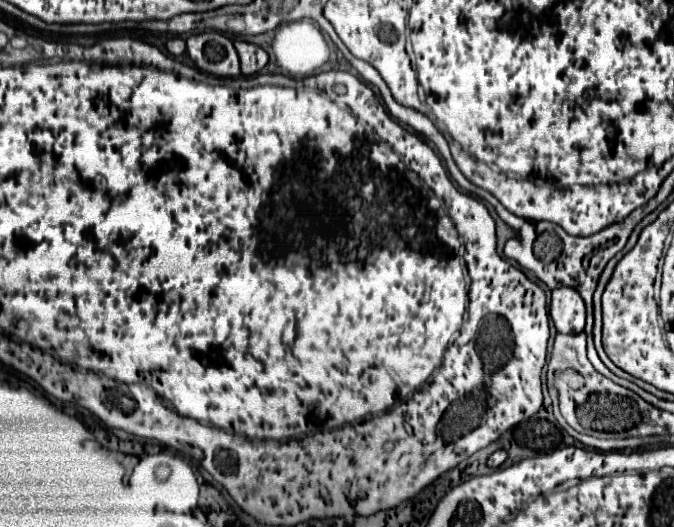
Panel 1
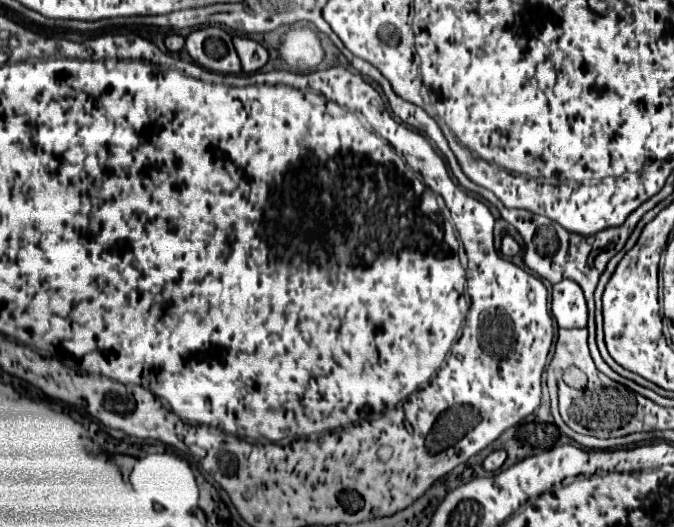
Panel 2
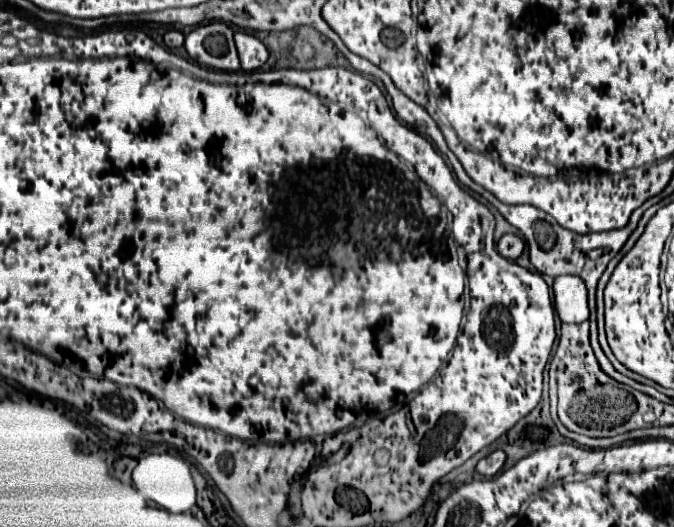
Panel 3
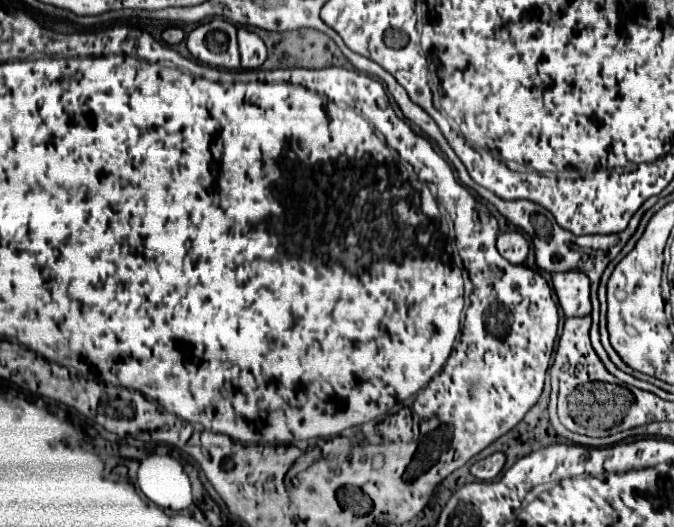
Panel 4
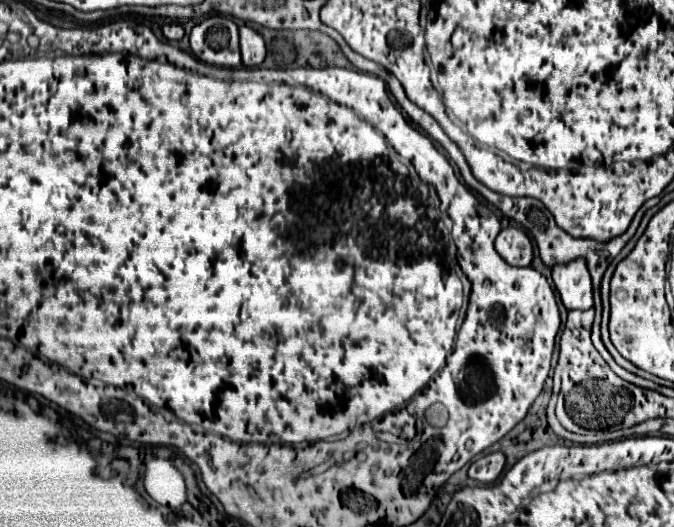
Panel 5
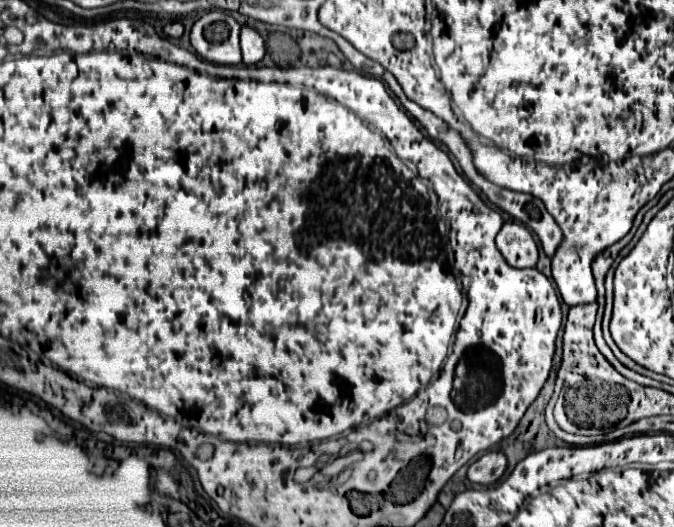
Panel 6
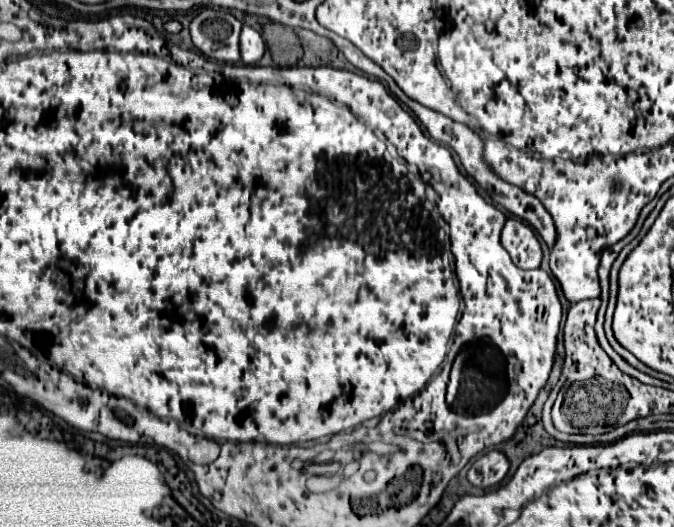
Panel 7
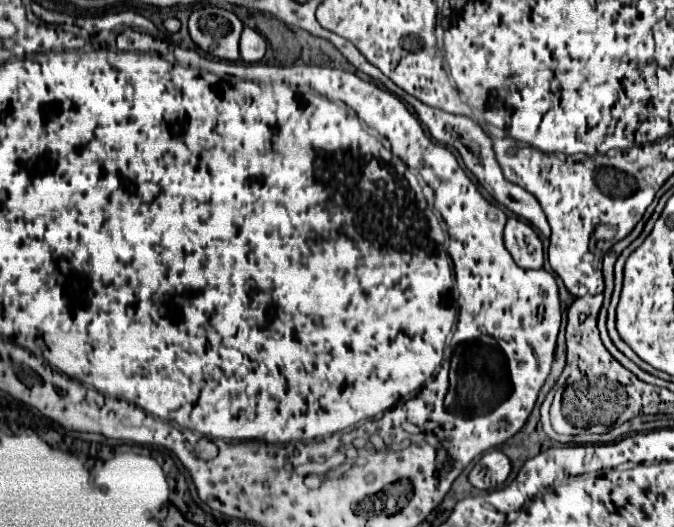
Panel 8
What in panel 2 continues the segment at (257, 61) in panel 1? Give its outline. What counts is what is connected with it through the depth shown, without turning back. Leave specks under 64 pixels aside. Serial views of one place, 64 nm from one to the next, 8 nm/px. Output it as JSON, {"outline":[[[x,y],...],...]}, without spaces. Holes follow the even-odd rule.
{"outline":[[[234,36],[234,46],[236,46],[236,52],[240,56],[242,70],[246,74],[260,70],[268,62],[268,50],[252,38]]]}

